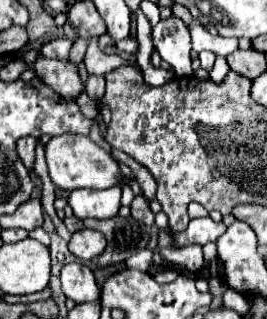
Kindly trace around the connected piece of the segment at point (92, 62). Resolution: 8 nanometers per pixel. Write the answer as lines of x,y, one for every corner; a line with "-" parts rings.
91,38
89,40
89,48
87,48
87,54
85,54
85,68
87,68
87,74
89,76
103,76
111,68
117,68
117,66
123,65
137,66
142,72
136,61
125,60
125,58
115,56
115,54
105,54
99,48
99,38

